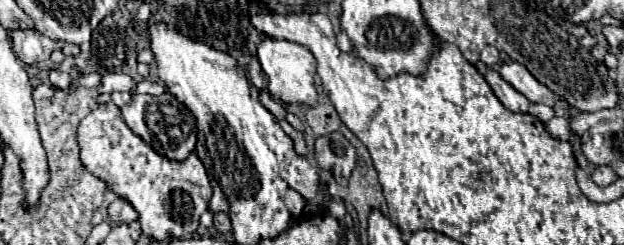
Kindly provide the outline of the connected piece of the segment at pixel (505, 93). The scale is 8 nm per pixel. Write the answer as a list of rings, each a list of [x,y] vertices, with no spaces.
[[[487,70],[485,80],[505,108],[509,108],[511,112],[527,112],[529,100],[521,92],[517,92],[509,82],[505,82],[497,70]]]

